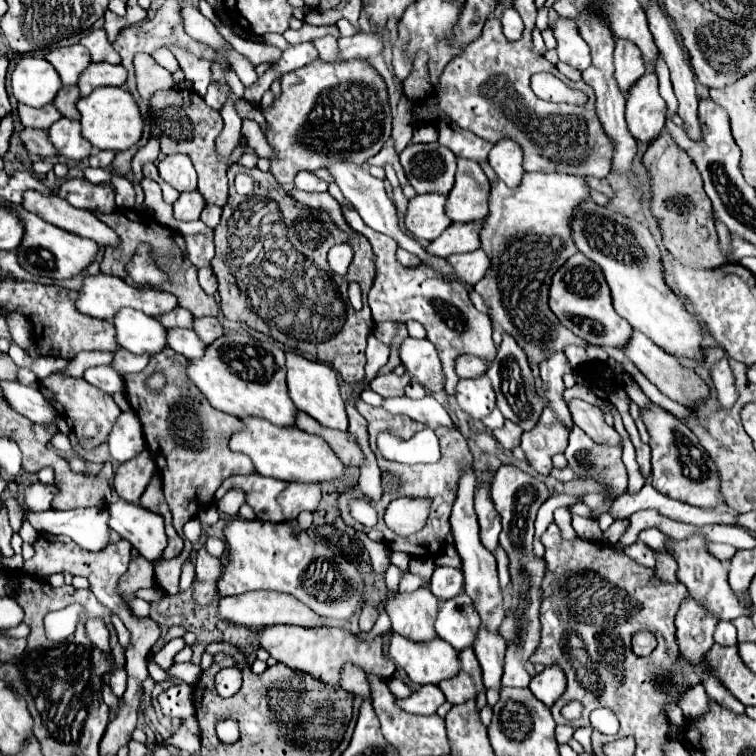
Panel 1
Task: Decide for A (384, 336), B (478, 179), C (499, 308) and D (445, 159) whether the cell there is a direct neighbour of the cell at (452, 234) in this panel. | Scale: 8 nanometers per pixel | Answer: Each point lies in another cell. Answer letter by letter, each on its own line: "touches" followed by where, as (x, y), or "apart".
A: apart
B: touches (469, 221)
C: touches (480, 231)
D: apart

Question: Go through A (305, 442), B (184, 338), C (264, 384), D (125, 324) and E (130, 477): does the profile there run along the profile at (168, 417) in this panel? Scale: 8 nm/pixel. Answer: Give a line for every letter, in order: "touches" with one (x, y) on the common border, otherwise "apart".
A: touches (240, 451)
B: touches (178, 353)
C: touches (206, 397)
D: touches (159, 353)
E: touches (152, 458)

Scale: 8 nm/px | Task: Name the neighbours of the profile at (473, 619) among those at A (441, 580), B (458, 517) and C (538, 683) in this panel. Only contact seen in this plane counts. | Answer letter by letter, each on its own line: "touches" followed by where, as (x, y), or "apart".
A: touches (452, 597)
B: touches (473, 606)
C: apart

